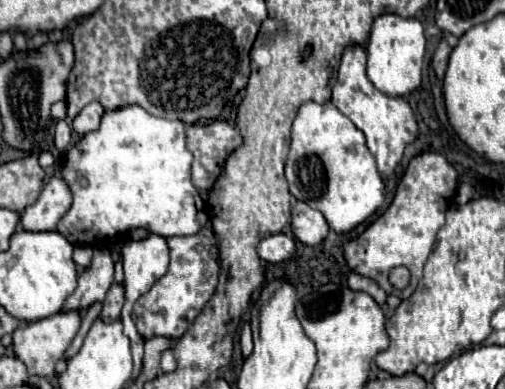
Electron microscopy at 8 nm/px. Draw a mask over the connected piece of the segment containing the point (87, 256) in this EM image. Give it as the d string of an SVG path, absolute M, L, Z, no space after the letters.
M81 245L81 249L79 249L79 247L75 247L73 261L75 261L77 265L87 267L87 265L91 263L91 257L93 257L93 247L91 247L91 245Z

